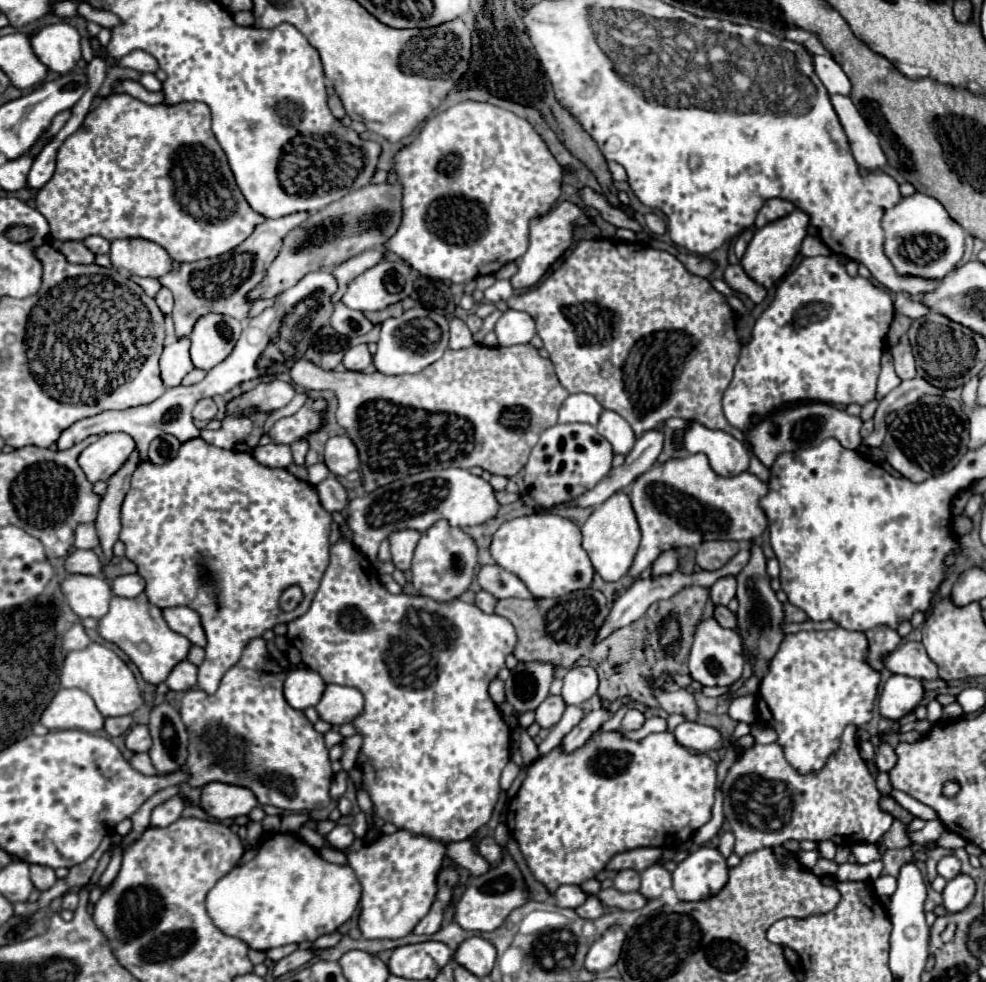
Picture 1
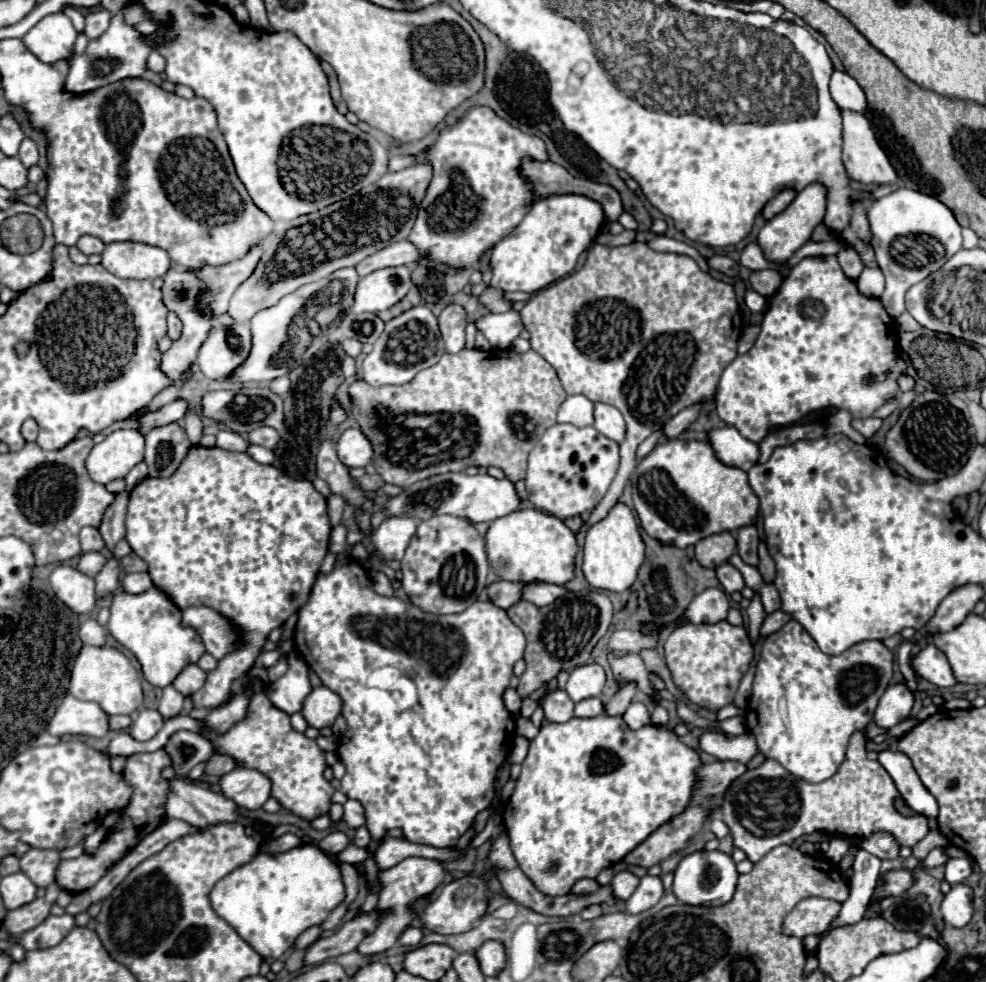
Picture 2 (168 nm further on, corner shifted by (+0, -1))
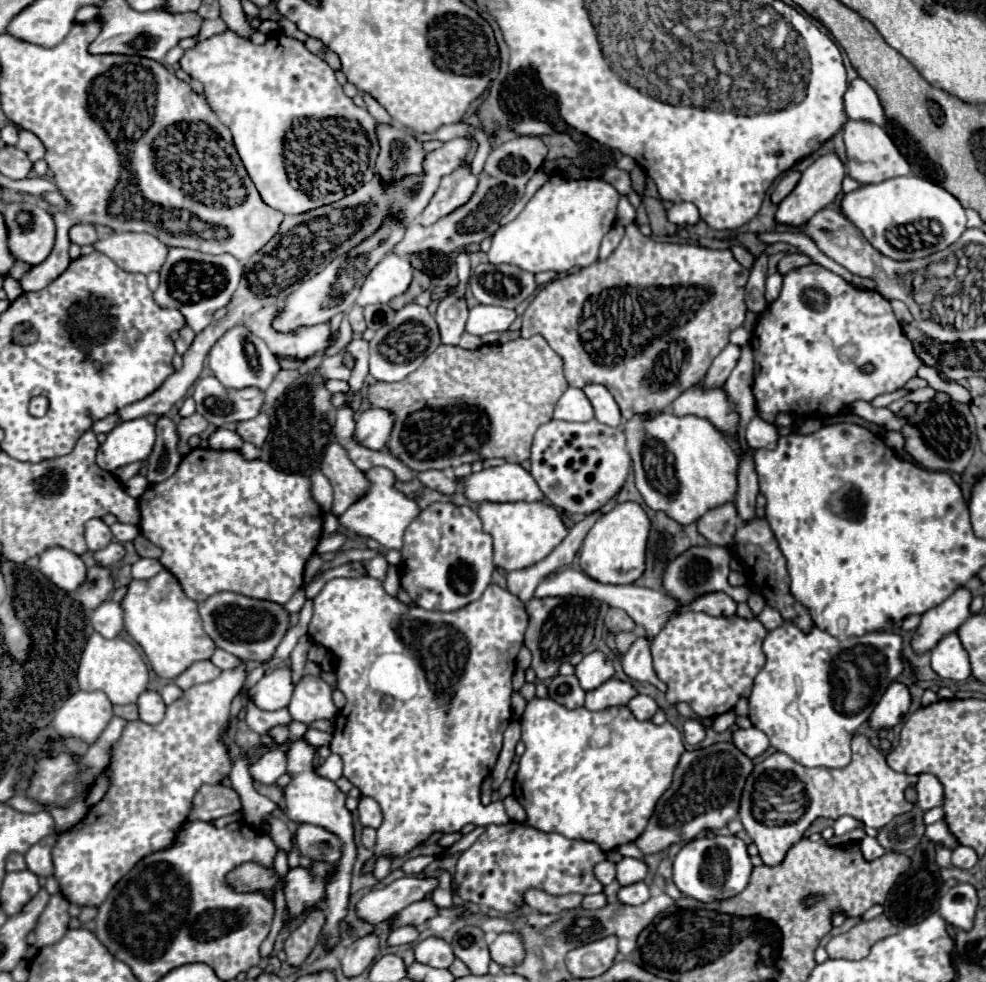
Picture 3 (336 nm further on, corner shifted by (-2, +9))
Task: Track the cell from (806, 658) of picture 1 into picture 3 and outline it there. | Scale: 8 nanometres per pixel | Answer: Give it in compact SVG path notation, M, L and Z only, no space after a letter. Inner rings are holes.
M794 620L768 632L764 640L766 664L758 672L750 692L750 720L770 738L770 746L788 754L794 762L806 768L844 768L850 762L850 740L858 726L872 714L878 696L902 672L902 638L894 632L870 632L852 638L832 638L828 632L812 626L808 632L800 630Z

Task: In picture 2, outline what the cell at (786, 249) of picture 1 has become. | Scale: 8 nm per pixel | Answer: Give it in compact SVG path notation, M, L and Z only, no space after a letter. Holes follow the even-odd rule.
M812 182L804 190L798 192L798 196L792 200L792 204L784 212L780 212L778 216L774 216L772 220L766 222L766 226L758 234L758 244L766 252L766 258L770 258L772 262L784 262L802 244L806 244L810 240L812 230L824 220L826 196L828 196L828 188L824 184L820 184L820 182Z

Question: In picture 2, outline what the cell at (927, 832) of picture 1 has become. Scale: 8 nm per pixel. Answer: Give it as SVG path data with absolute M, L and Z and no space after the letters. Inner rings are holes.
M854 732L848 744L846 760L838 772L820 782L810 784L792 776L776 760L766 760L762 766L742 774L724 796L720 818L730 828L734 846L740 848L750 862L758 862L764 854L780 844L792 844L796 838L824 830L828 834L842 834L848 838L868 838L874 832L890 832L904 846L918 844L928 832L926 816L902 816L894 808L894 800L900 796L894 788L890 774L870 760L866 754L866 738L862 732Z

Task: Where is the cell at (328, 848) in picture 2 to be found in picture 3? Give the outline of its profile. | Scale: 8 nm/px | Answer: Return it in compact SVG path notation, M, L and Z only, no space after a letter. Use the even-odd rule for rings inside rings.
M300 824L296 830L298 848L310 860L338 862L342 856L342 842L326 828L314 824Z

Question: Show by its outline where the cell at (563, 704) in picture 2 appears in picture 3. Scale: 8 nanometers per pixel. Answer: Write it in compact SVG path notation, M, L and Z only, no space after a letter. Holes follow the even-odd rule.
M554 676L548 684L548 698L552 698L568 710L582 706L584 694L586 692L580 688L576 676Z

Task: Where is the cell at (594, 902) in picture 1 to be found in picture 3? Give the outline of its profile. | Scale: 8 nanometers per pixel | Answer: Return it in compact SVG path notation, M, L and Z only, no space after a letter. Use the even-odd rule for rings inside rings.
M600 892L600 894L590 894L590 896L584 896L582 908L588 908L588 910L596 910L596 908L602 908L604 904L606 904L606 896Z

